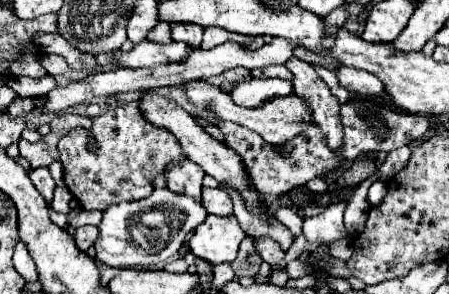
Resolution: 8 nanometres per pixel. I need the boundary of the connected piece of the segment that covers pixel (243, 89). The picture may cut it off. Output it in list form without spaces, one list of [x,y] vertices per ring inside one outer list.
[[[252,79],[238,83],[230,95],[232,99],[242,107],[258,107],[264,101],[270,101],[274,97],[284,97],[292,93],[290,83],[274,83],[274,79]]]

